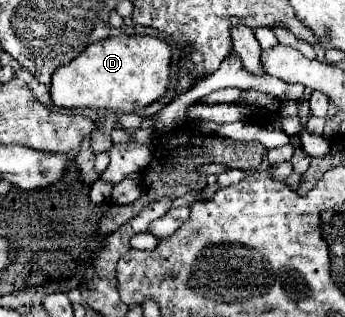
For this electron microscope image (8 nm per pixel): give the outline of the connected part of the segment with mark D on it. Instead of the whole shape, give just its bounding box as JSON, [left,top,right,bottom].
[50,35,172,113]

